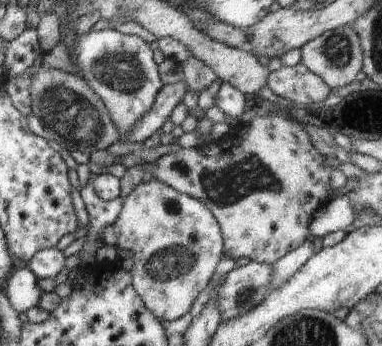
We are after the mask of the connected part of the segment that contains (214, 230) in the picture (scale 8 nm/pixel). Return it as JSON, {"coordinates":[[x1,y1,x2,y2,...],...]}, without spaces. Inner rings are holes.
{"coordinates":[[159,179,139,183,125,198,119,218,105,227,103,240,110,244,124,244,135,256,131,269,132,285,145,307,159,321,179,319,189,311,212,280,215,269,224,256,225,247,221,229,211,211,193,197,177,193,175,189,161,183]]}

